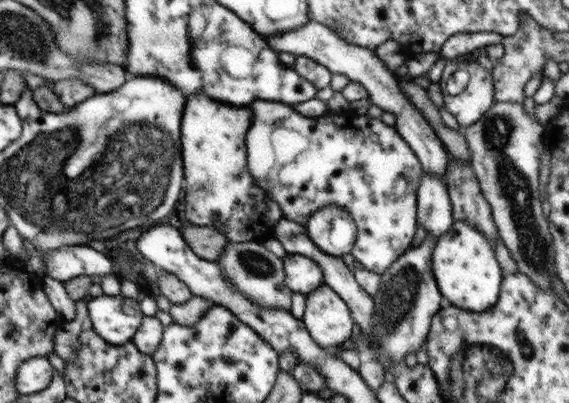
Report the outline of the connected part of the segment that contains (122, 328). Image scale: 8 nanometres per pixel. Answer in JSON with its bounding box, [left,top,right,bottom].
[87,293,143,346]

